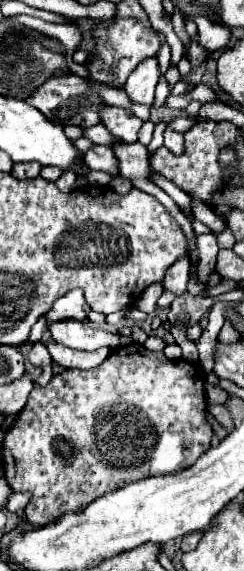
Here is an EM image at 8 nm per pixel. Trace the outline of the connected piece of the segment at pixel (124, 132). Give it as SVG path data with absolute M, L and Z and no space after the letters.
M104 106L104 110L100 110L100 118L102 124L122 142L132 144L138 140L138 130L142 126L142 120L136 118L130 110L126 108L110 108Z

